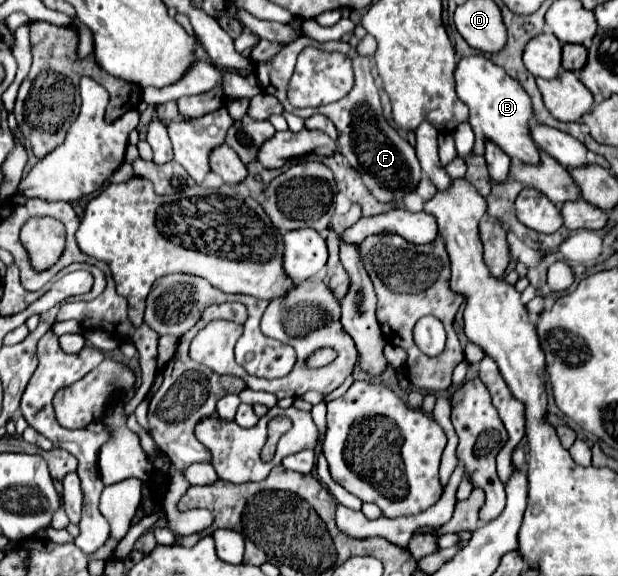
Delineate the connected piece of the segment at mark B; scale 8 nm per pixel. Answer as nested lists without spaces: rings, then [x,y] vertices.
[[[468,55],[462,57],[454,71],[454,85],[458,97],[470,107],[470,125],[476,133],[476,143],[472,153],[482,155],[484,153],[484,141],[494,141],[506,155],[510,155],[514,161],[522,163],[538,163],[538,147],[530,139],[528,123],[532,117],[532,103],[528,99],[528,93],[512,79],[502,67],[496,67],[490,59],[482,55]]]

